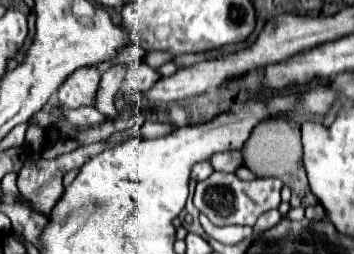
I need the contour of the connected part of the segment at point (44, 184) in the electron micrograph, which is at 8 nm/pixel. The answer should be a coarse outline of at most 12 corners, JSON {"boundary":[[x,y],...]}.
{"boundary":[[81,146],[53,160],[27,160],[19,192],[51,212],[63,194],[63,176],[111,148]]}

